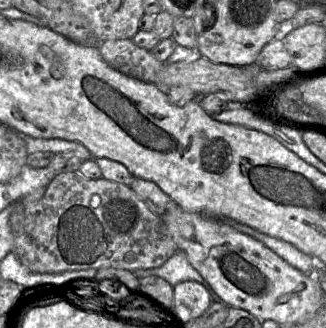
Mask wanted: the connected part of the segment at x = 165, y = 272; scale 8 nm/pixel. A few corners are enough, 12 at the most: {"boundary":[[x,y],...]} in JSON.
{"boundary":[[176,251],[163,265],[133,271],[140,279],[159,276],[173,287],[196,281],[213,302],[227,304],[190,264]]}

